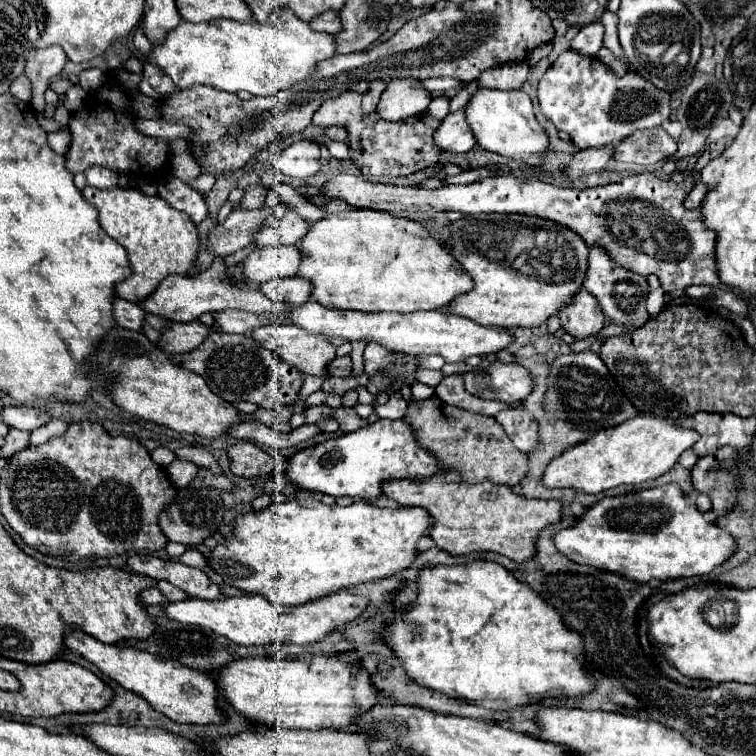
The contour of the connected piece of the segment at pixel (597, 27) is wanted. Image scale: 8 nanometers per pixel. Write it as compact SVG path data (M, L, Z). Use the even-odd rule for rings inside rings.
M590 23L580 29L580 33L572 39L572 49L580 51L582 55L596 57L596 53L602 49L604 39L604 25L602 23Z

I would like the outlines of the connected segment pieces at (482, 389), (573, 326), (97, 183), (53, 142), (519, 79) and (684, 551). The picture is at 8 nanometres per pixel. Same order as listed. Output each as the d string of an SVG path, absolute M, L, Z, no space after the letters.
M494 361L486 369L472 369L462 373L462 379L464 389L474 397L502 403L522 401L532 389L528 371L514 363Z
M580 289L556 315L560 317L562 327L578 339L594 335L604 327L604 313L586 289Z
M90 165L86 169L86 179L88 185L92 187L116 187L116 177L118 177L116 171L102 165Z
M66 128L58 132L51 132L48 133L47 141L56 153L65 156L70 147L71 134Z
M528 61L504 63L480 73L480 87L502 87L502 89L520 89L528 75Z
M674 483L628 493L628 495L604 497L592 507L588 507L586 513L578 519L578 523L554 533L552 541L556 549L562 555L566 555L570 561L620 573L636 583L648 583L650 579L666 581L676 577L708 575L716 565L724 563L736 551L736 543L732 535L716 527L712 521L708 521L690 499L686 501L686 495Z

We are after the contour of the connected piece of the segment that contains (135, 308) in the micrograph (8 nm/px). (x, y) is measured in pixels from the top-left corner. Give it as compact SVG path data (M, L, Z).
M120 297L112 299L112 317L114 317L118 327L140 331L144 315L146 313L140 309L138 303L132 303L132 301L126 301L126 299L120 299Z

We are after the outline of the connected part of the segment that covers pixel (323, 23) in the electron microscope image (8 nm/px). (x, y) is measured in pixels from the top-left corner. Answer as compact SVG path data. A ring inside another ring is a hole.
M330 9L330 11L314 17L310 21L310 27L314 31L322 31L322 33L332 33L334 35L336 31L340 31L340 15L338 15L338 11Z

